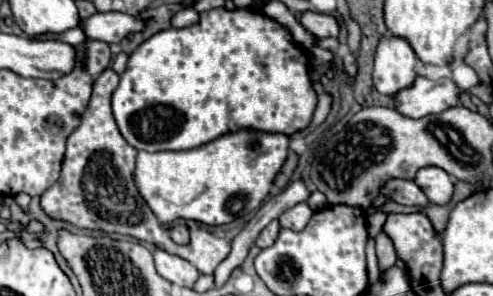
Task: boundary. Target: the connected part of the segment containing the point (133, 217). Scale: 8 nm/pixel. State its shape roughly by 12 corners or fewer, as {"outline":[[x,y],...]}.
{"outline":[[105,69],[41,209],[77,229],[157,237]]}

